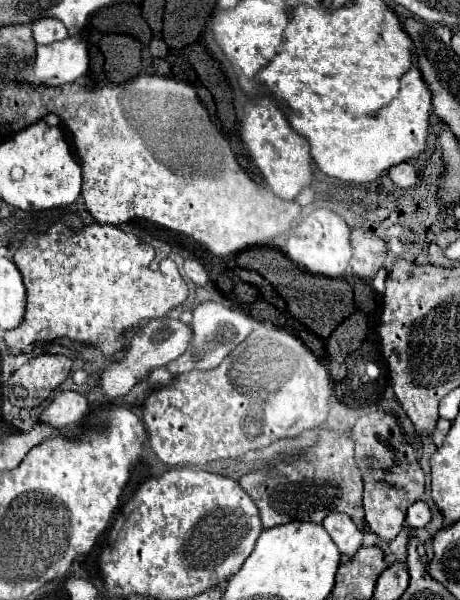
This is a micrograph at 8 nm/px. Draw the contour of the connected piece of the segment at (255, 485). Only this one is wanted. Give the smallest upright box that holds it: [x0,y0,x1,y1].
[239,430,363,528]

